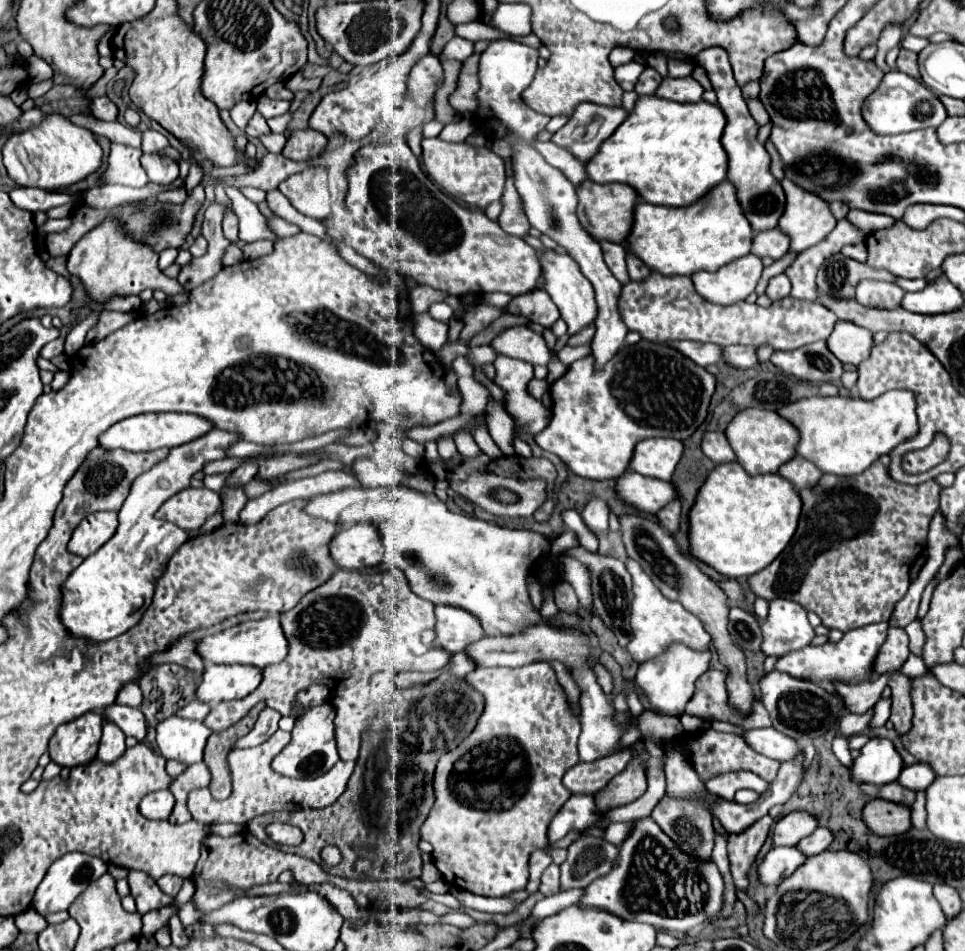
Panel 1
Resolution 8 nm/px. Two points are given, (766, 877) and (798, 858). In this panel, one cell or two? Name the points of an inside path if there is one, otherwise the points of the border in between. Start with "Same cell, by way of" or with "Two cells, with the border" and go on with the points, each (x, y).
Same cell, by way of (773, 862)

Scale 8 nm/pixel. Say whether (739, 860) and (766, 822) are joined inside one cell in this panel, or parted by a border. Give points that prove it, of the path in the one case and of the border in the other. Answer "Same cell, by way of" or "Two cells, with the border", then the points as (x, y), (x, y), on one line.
Same cell, by way of (747, 857), (750, 839)

